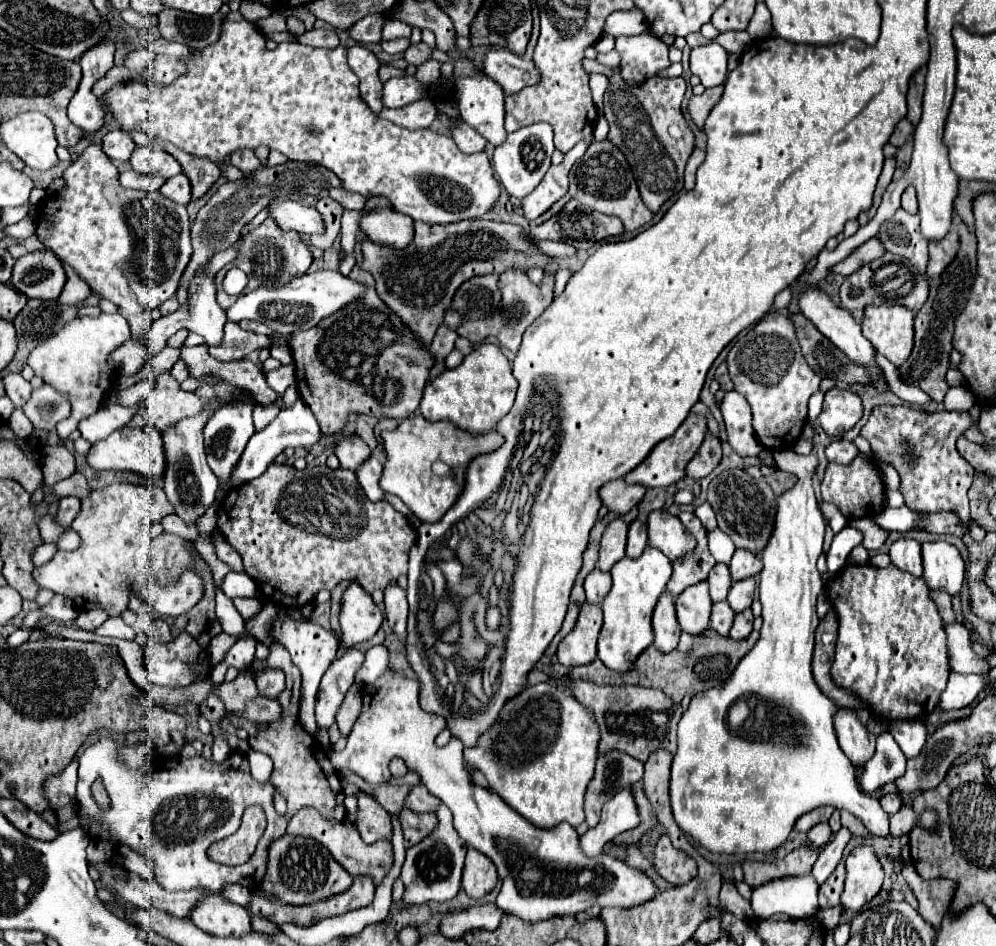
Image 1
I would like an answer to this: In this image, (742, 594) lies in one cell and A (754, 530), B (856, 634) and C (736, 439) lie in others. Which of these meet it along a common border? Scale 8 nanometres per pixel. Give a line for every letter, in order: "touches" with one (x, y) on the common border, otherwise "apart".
A: apart
B: apart
C: apart

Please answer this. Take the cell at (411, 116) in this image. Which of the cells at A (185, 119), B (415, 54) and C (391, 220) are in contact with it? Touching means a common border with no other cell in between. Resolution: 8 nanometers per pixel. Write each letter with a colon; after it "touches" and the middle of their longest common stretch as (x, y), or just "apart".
A: touches (401, 125)
B: apart
C: apart

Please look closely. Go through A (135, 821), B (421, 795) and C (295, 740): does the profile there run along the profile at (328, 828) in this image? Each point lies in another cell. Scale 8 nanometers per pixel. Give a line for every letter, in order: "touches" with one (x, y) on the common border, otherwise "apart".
A: touches (286, 826)
B: apart
C: touches (318, 813)

